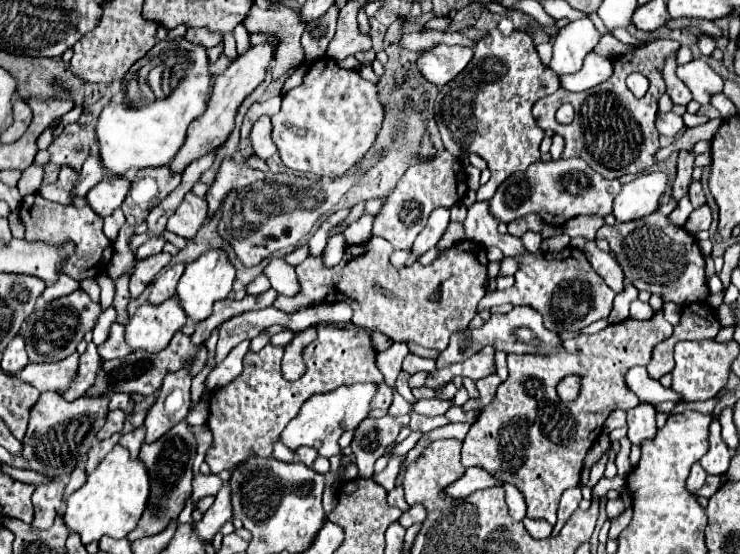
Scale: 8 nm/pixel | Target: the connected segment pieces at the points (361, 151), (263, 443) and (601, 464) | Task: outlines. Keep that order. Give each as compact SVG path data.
M323 58L311 64L301 86L283 96L281 110L271 118L271 140L287 168L339 178L369 152L383 116L385 110L375 84L363 80L357 70L339 68L335 60Z
M319 324L317 338L307 346L307 374L297 382L287 382L281 376L284 347L268 343L261 352L247 352L243 372L209 396L209 430L213 434L213 446L205 454L205 462L209 464L211 474L233 470L233 466L241 466L241 462L247 462L253 454L271 456L271 448L279 440L279 434L313 392L331 392L343 384L355 382L377 382L379 390L373 398L373 408L387 410L393 392L375 366L377 352L371 342L373 334L375 330L357 330L353 324L347 330Z
M610 449L601 457L601 459L599 461L597 461L593 465L593 467L590 471L591 475L590 475L589 482L585 485L580 484L581 488L584 486L593 488L595 486L595 484L598 482L598 480L604 475L606 463L609 459L609 453L610 453Z

